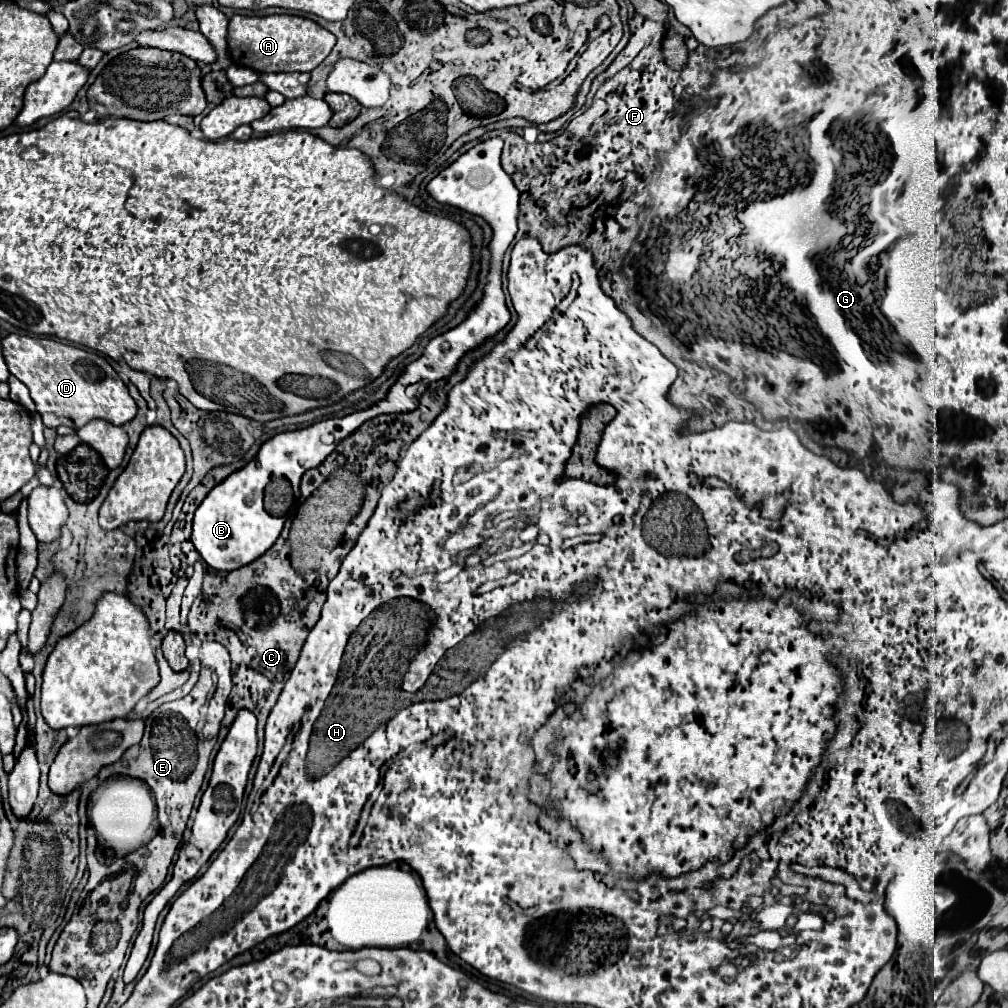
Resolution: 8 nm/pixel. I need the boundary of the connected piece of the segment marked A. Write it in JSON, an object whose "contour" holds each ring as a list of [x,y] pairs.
{"contour":[[[292,14],[232,16],[228,24],[230,58],[238,66],[264,72],[312,72],[334,48],[336,38],[314,20]]]}

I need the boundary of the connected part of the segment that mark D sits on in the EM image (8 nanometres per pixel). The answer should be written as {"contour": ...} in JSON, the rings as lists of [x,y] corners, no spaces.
{"contour":[[[8,334],[2,346],[10,374],[28,386],[30,396],[36,402],[36,410],[46,426],[58,428],[64,424],[78,430],[92,418],[104,418],[122,426],[136,416],[136,402],[132,400],[126,384],[98,352],[62,344],[60,340],[44,336],[22,334]]]}

